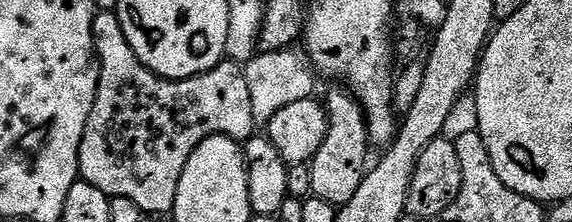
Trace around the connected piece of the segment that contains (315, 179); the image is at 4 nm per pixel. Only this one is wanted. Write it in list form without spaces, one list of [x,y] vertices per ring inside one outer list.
[[[348,91],[333,92],[329,101],[324,101],[323,107],[329,120],[329,129],[323,138],[323,146],[319,146],[317,153],[313,155],[309,172],[309,184],[313,187],[312,195],[319,200],[326,200],[338,206],[351,202],[355,198],[355,190],[359,190],[361,179],[365,177],[367,163],[365,159],[369,156],[371,145],[369,143],[369,129],[365,127],[365,113],[362,112],[360,104],[353,99]]]

